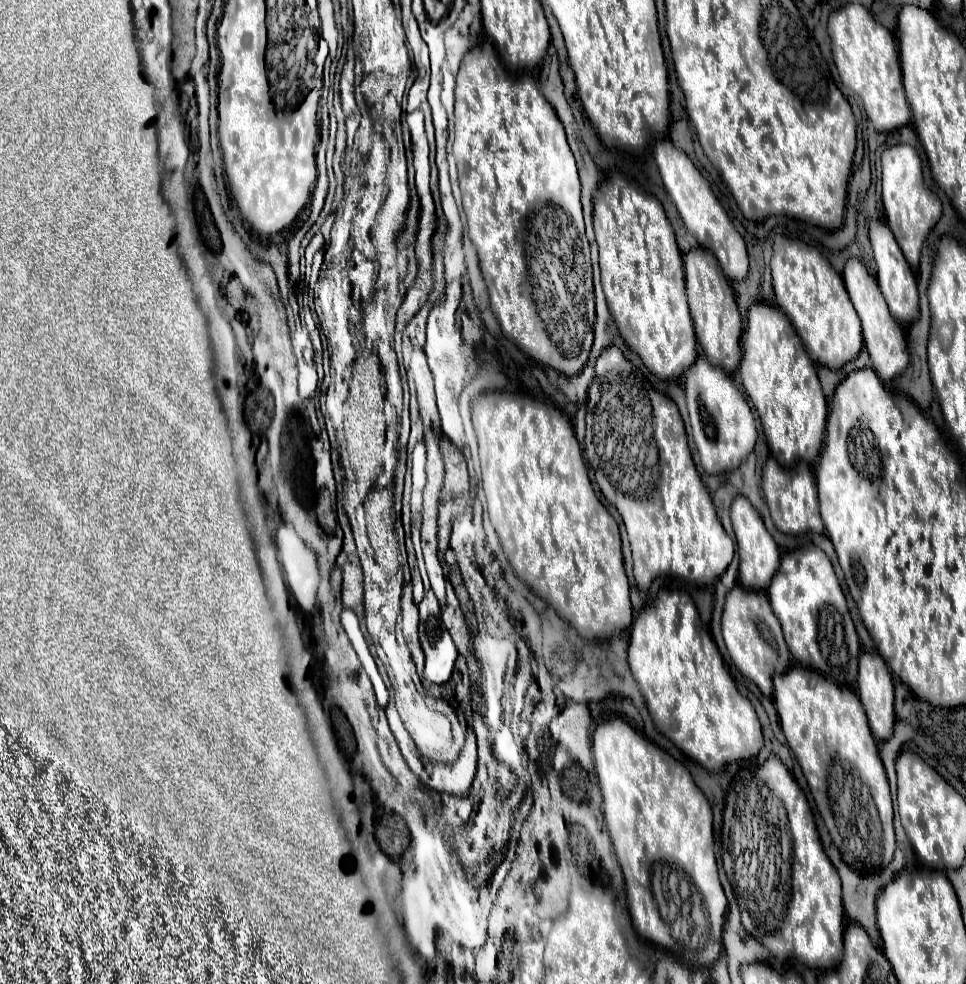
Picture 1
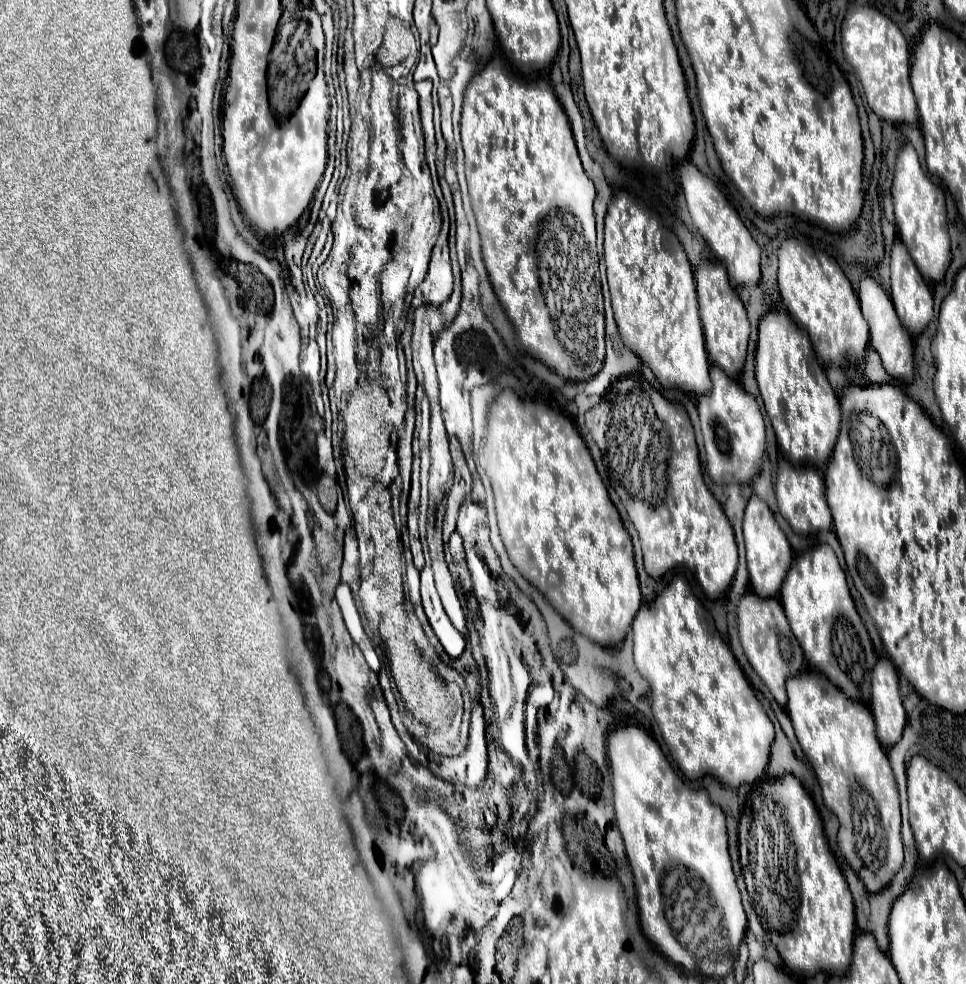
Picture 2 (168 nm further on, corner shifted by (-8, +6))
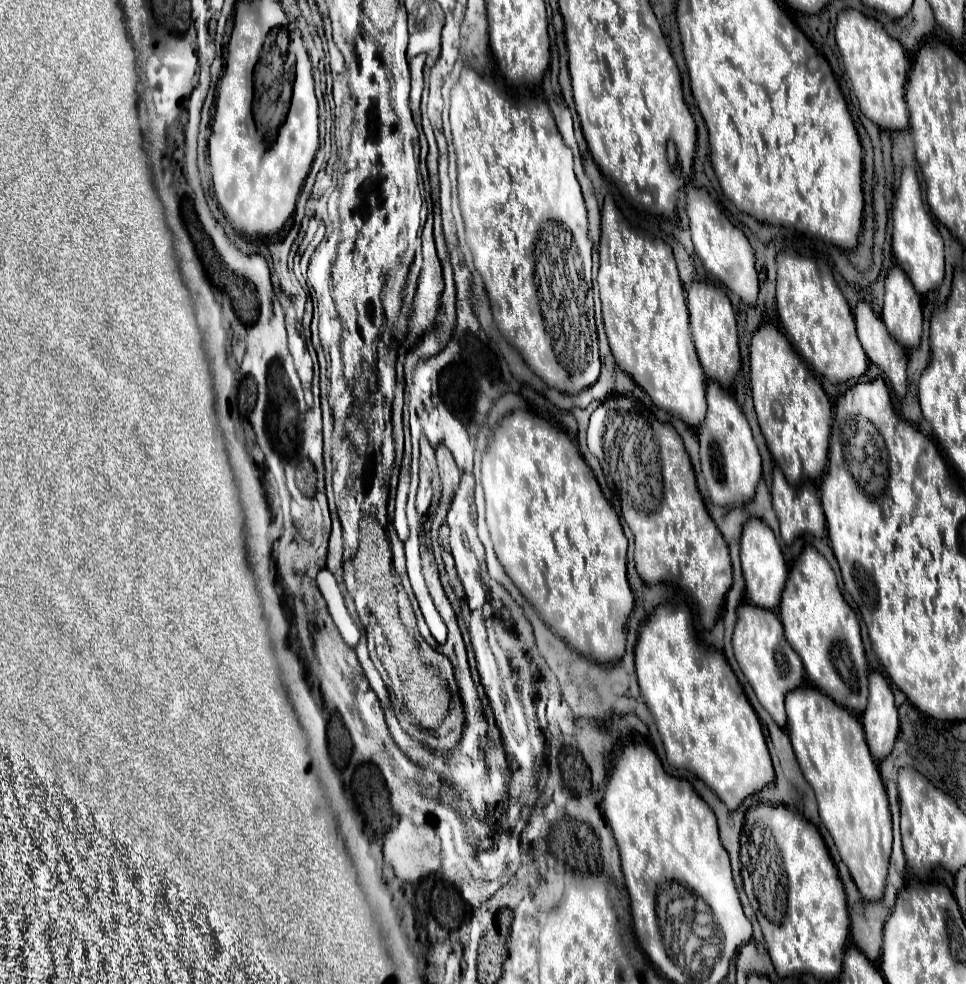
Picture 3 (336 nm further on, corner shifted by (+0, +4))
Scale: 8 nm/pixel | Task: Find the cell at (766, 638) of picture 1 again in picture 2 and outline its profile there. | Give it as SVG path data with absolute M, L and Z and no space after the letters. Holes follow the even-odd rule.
M746 592L744 598L740 598L736 608L736 624L738 624L738 636L740 644L744 648L744 654L756 674L762 678L762 682L770 688L772 696L780 706L786 706L786 688L784 682L788 676L794 676L804 666L804 654L794 638L784 608L778 602L778 598L760 598L754 592Z

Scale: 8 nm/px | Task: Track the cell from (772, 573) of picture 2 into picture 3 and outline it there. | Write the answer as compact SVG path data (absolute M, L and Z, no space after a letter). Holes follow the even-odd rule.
M750 518L744 524L742 530L742 542L740 542L740 558L742 558L742 570L746 578L746 596L752 604L768 610L776 610L780 602L780 594L784 590L786 578L788 578L788 566L784 562L784 556L780 552L780 546L776 542L774 532L758 518Z

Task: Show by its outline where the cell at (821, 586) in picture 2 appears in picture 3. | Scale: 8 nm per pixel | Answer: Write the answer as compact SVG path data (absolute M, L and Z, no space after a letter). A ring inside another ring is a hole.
M806 546L790 570L780 600L780 620L786 640L804 662L808 680L848 712L860 716L868 700L868 666L860 638L860 624L840 594L836 574L826 558Z

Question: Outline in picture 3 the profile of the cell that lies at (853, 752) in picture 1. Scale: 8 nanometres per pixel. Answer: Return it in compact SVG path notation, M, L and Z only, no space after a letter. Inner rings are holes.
M812 686L786 694L786 714L786 730L798 764L816 794L820 818L834 838L842 862L848 866L864 900L882 900L892 852L892 822L886 788L868 752L858 718Z

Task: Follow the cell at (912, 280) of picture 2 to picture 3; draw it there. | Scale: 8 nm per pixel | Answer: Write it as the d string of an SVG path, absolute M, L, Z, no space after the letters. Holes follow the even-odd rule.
M898 264L886 276L882 322L888 334L904 348L918 348L922 334L920 296Z

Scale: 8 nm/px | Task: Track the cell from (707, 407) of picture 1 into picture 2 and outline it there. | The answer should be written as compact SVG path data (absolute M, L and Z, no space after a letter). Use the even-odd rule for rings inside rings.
M716 364L710 366L712 390L698 396L700 426L704 436L704 448L708 456L708 472L714 482L750 482L760 468L766 448L766 426L760 414L760 406L752 394L744 390L738 380L732 380Z

